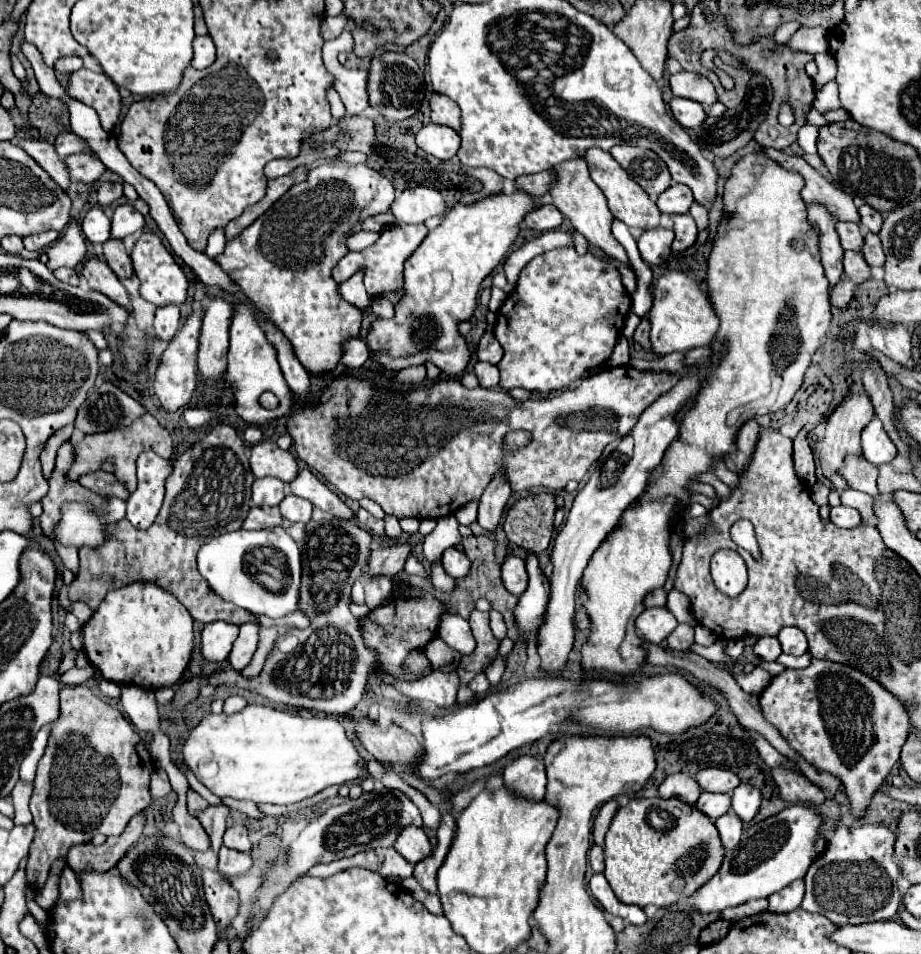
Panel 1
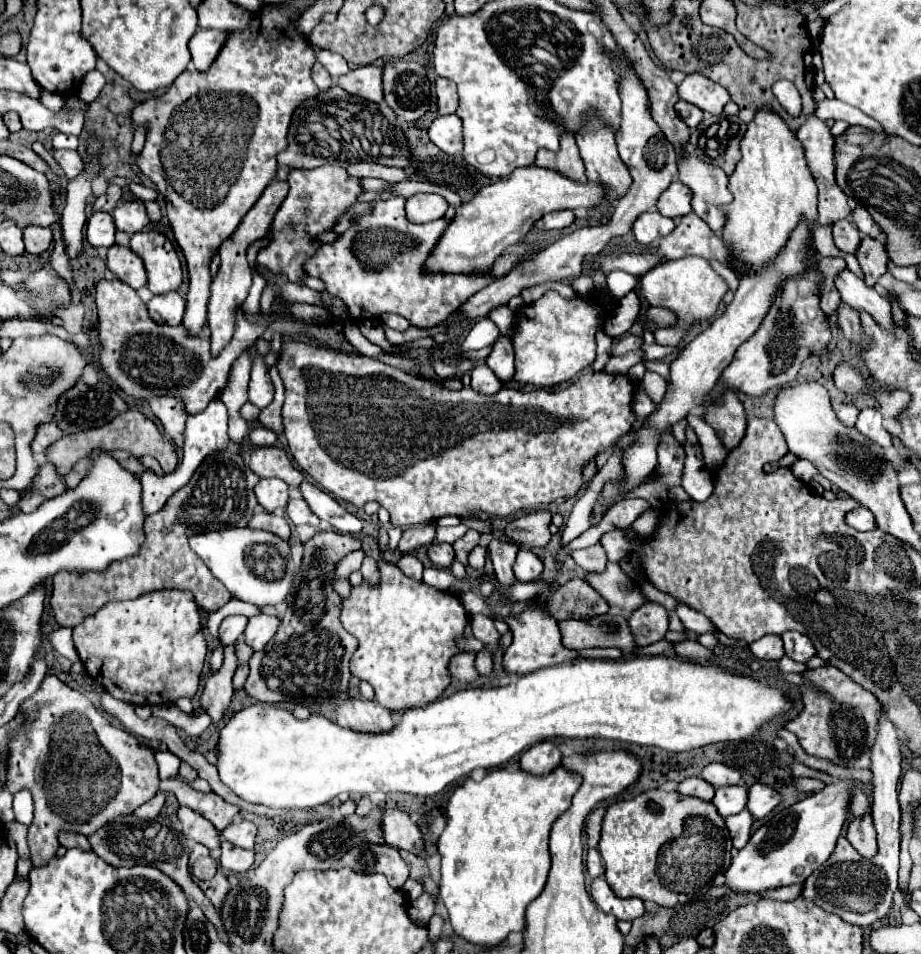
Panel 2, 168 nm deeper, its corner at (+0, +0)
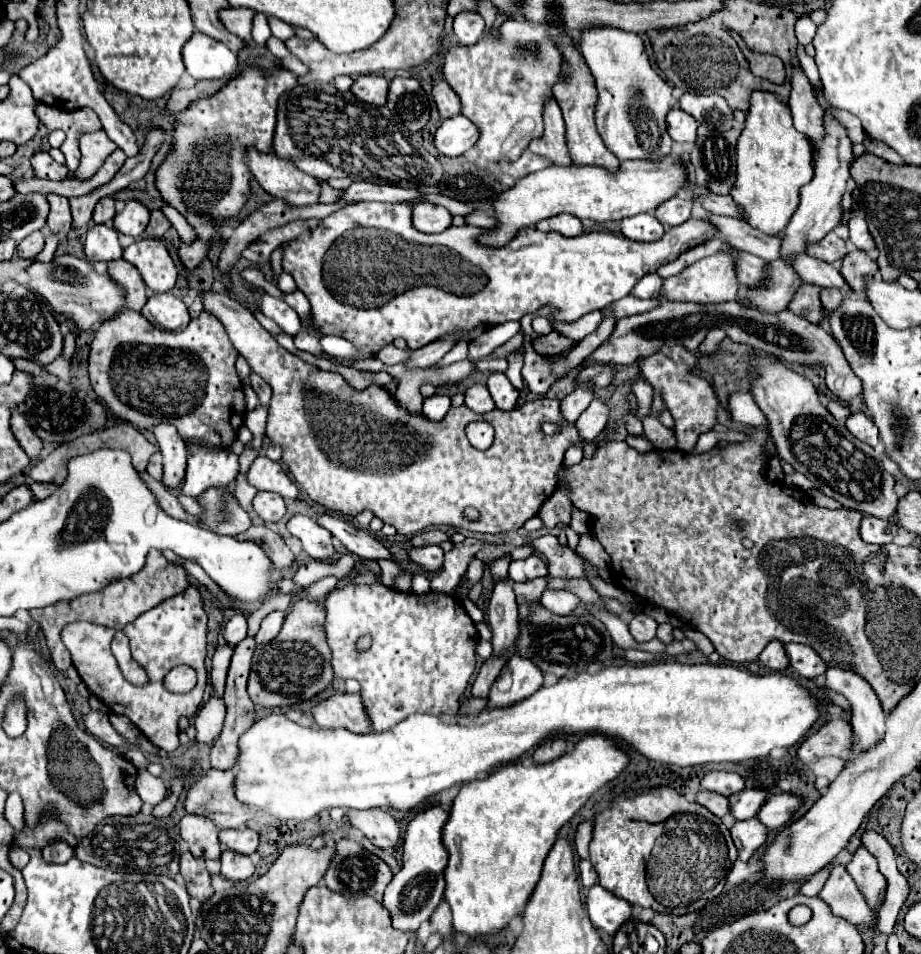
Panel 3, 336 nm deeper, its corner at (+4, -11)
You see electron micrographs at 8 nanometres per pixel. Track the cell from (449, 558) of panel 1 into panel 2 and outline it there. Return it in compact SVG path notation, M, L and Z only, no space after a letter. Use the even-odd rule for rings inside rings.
M431 541L427 545L427 557L431 559L433 565L445 569L445 567L449 567L453 563L455 553L453 553L453 547L449 543L435 543L435 541Z

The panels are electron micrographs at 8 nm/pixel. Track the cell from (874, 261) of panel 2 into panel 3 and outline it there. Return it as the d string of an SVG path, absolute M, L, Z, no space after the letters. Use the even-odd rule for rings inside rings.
M851 250L845 258L843 258L843 266L841 266L841 274L845 276L847 284L853 288L855 294L865 292L867 286L867 278L875 276L879 272L877 262L871 260L865 252L861 250Z

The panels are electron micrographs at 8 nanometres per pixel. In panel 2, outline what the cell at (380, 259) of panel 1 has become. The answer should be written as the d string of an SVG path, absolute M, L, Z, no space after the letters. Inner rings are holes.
M393 195L387 201L373 201L371 207L373 207L373 211L369 215L361 215L355 221L355 225L351 225L345 233L341 233L333 243L323 243L321 247L317 247L317 253L313 253L313 257L309 257L309 261L305 261L305 273L321 279L325 283L327 293L339 297L347 305L349 317L353 321L379 319L383 313L397 313L397 315L405 317L407 321L411 321L413 327L419 327L419 329L435 327L441 321L445 321L457 309L457 305L465 303L473 293L483 289L483 285L489 285L489 283L505 277L509 271L517 269L523 261L529 261L543 249L543 245L519 241L517 245L511 245L511 249L505 251L489 269L481 269L481 273L431 273L425 269L425 261L437 247L437 241L441 239L443 231L447 229L449 219L437 219L437 221L431 221L425 225L415 225L415 223L407 221L405 197L399 197L399 195ZM379 227L391 227L401 233L409 233L409 235L417 237L421 241L421 245L419 245L419 249L411 249L411 251L397 255L393 261L389 261L389 265L385 269L381 269L377 273L369 273L369 271L361 269L361 261L353 255L351 245L353 245L353 237L359 231L379 229Z

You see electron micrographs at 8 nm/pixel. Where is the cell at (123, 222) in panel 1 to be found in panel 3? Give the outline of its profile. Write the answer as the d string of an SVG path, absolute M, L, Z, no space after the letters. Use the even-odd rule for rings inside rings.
M129 200L123 208L123 212L119 212L115 218L113 218L113 228L121 234L127 234L127 236L133 236L133 238L139 238L145 230L149 222L149 210L137 202L137 200Z

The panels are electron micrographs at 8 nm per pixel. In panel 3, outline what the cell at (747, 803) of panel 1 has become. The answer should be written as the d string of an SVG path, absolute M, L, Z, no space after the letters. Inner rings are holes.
M771 794L759 808L757 818L769 830L779 830L789 822L789 818L799 808L799 804L801 800L793 794Z

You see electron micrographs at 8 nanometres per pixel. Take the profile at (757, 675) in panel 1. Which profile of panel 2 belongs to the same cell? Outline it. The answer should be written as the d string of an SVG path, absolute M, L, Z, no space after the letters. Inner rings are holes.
M681 641L681 643L675 643L673 645L673 651L679 655L679 657L685 657L685 659L691 659L691 661L701 661L701 663L707 663L707 661L713 661L713 653L709 649L705 649L703 645L699 645L697 641Z

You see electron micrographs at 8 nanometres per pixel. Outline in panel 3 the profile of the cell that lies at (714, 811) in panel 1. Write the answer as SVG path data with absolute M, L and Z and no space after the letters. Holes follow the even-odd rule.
M741 790L733 796L729 796L729 814L739 822L739 820L747 820L753 818L757 814L757 810L761 808L761 804L765 802L767 794L763 790Z

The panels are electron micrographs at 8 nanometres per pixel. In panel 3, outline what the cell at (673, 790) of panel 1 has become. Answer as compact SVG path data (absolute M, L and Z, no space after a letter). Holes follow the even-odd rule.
M699 790L697 796L695 796L695 802L705 806L709 812L713 812L719 818L729 814L729 802L721 794L715 794L715 792L709 792L709 790Z

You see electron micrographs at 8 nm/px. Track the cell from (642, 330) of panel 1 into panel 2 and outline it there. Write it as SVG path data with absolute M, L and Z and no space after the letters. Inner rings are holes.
M633 335L623 337L623 339L619 339L619 341L615 343L615 347L613 347L611 355L625 355L627 351L639 349L639 347L641 347L641 343L643 343L643 339L641 339L641 337L633 337Z

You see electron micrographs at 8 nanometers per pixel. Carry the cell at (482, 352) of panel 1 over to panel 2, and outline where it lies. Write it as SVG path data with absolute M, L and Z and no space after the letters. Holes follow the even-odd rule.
M499 337L495 341L495 347L487 359L489 369L499 377L501 383L509 383L513 381L513 373L515 373L515 353L513 353L513 345L509 339Z

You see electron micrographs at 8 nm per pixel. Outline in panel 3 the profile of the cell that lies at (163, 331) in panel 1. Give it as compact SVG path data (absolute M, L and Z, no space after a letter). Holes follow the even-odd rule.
M153 294L147 304L143 306L141 314L155 326L165 330L181 330L189 324L189 310L187 306L175 298L173 294Z

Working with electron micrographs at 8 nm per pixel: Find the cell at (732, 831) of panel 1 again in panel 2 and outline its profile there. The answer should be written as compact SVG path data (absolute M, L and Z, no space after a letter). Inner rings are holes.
M743 809L741 813L731 815L731 817L725 819L725 823L727 823L729 831L731 831L731 839L733 839L733 847L735 849L743 849L747 845L747 841L751 837L753 821L755 819L753 819L753 815L747 809Z

